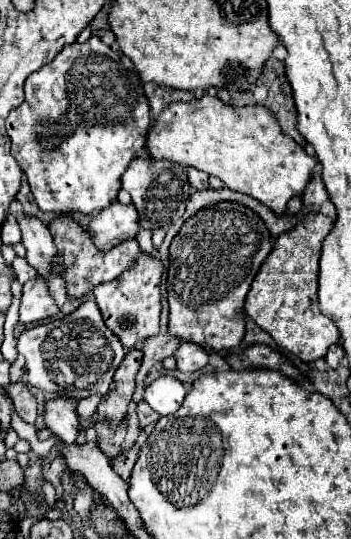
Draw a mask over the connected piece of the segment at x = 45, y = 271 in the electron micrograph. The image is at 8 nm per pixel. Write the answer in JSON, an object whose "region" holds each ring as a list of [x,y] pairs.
{"region":[[[16,217],[20,223],[20,231],[22,231],[22,245],[26,247],[26,261],[38,271],[38,275],[46,281],[48,291],[56,305],[62,307],[66,297],[68,297],[66,289],[66,281],[62,275],[58,275],[54,271],[54,259],[58,255],[58,249],[52,241],[52,235],[48,231],[46,225],[42,225],[40,219],[36,217]]]}

